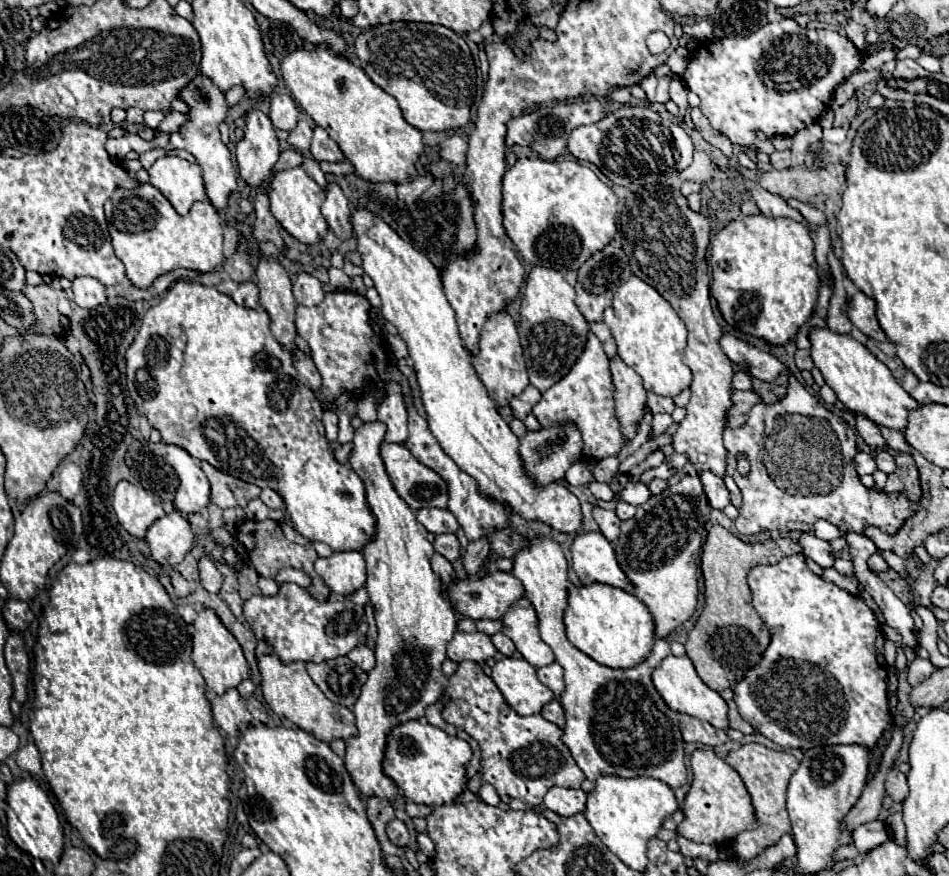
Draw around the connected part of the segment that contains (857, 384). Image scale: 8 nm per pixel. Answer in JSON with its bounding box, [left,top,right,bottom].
[809,327,919,431]

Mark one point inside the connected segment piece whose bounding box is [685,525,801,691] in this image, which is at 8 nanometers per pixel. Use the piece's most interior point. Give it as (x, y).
(728, 638)

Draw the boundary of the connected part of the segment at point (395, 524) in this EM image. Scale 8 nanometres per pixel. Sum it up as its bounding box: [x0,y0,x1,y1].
[345,421,457,803]

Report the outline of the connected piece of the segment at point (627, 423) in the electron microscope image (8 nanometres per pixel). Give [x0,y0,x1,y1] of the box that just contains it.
[611,357,647,443]

